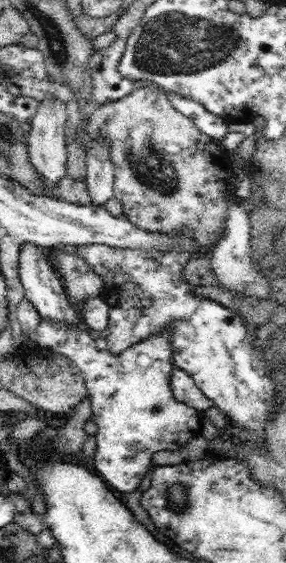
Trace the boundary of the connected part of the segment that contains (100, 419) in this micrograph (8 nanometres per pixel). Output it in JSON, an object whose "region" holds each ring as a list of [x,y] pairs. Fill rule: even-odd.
{"region":[[[41,319],[37,329],[28,335],[28,338],[55,353],[69,357],[83,374],[86,393],[92,405],[92,421],[99,428],[97,434],[94,435],[97,440],[97,451],[94,456],[95,469],[110,489],[128,494],[135,491],[139,488],[150,466],[154,465],[152,457],[155,453],[164,450],[180,450],[185,443],[201,435],[204,415],[177,400],[171,391],[171,373],[175,363],[171,332],[167,328],[152,333],[148,338],[127,347],[125,351],[117,355],[107,349],[97,349],[93,337],[87,333],[87,327],[85,329],[68,327],[64,323],[51,323]]]}

